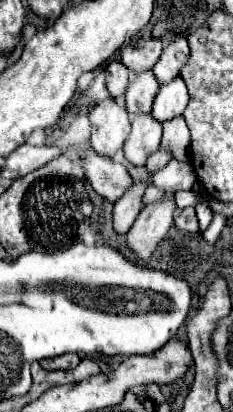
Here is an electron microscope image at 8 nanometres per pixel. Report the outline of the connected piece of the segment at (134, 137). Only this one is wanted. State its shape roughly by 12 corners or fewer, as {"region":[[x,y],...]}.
{"region":[[150,113],[132,117],[124,155],[134,165],[160,147],[162,123]]}

